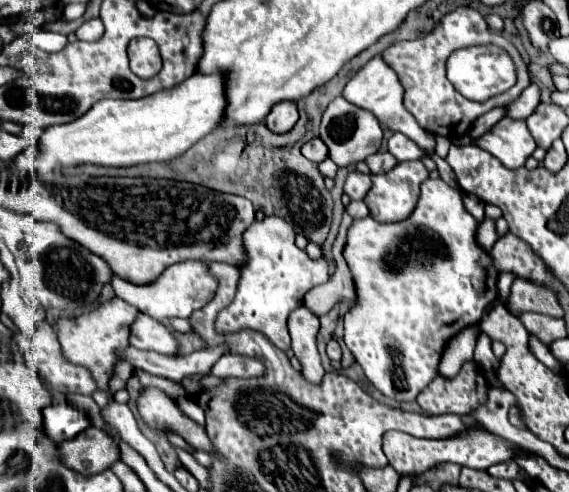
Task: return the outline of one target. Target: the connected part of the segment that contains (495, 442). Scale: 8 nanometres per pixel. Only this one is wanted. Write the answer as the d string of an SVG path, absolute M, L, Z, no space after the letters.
M470 426L468 430L464 430L464 434L460 434L460 438L444 438L444 440L422 440L392 430L384 434L384 454L392 464L392 468L400 476L404 476L404 474L424 474L426 470L444 462L456 462L468 468L488 468L496 462L514 460L518 454L522 454L522 450L520 446L508 442L506 438L500 438L498 434L490 434L482 426Z

